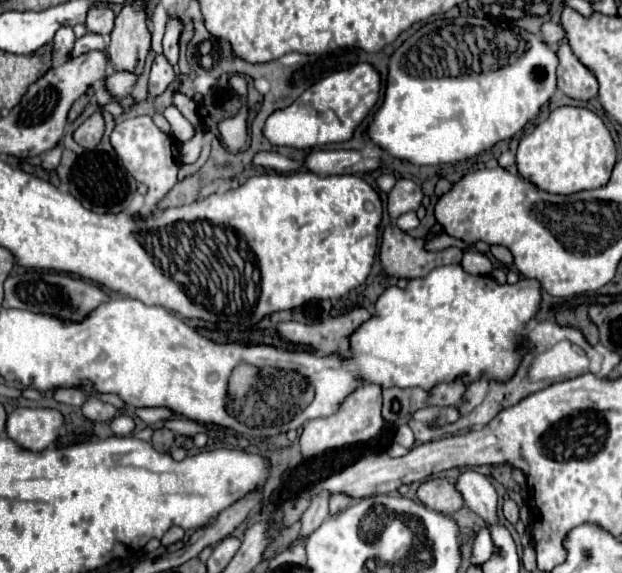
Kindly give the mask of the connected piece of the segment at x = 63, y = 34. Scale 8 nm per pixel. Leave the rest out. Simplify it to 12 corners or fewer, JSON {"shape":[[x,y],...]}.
{"shape":[[60,27],[53,39],[53,60],[67,61],[76,37],[72,27]]}

